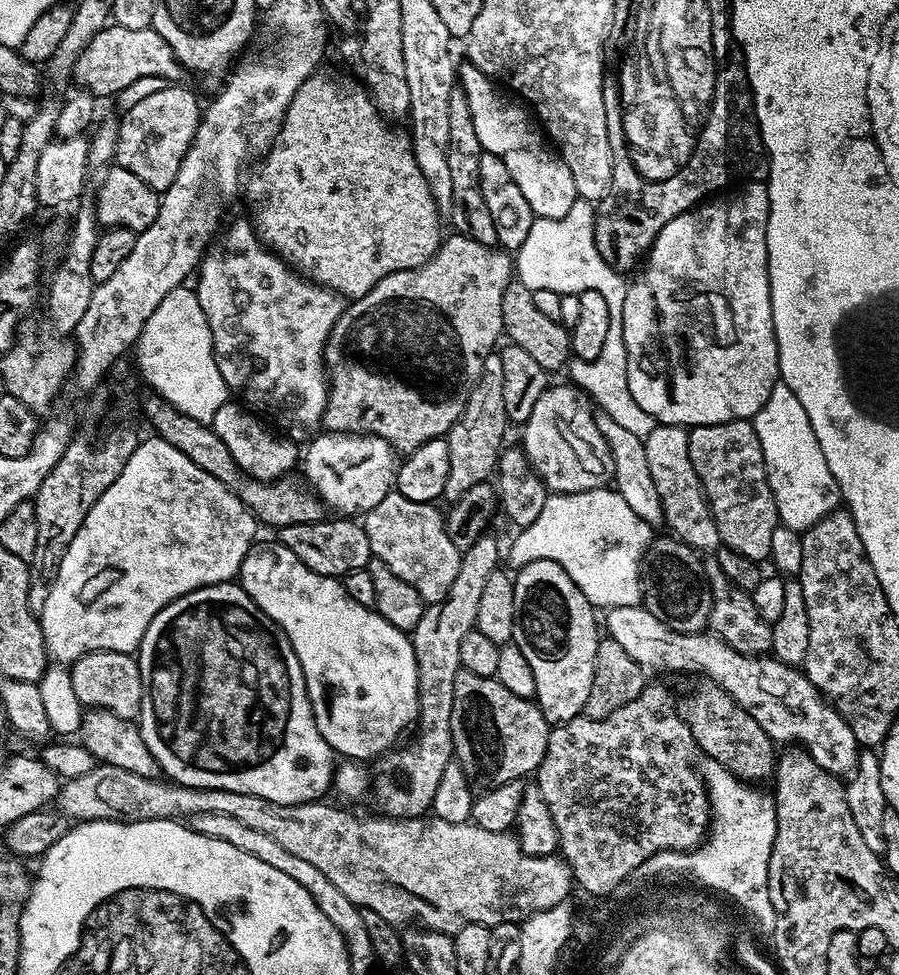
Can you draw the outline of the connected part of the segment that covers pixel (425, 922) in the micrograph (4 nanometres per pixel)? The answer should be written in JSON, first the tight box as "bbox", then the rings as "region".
{"bbox":[54,763,574,936],"region":[[[97,763],[96,767],[90,770],[90,774],[81,774],[79,778],[63,781],[60,793],[58,793],[54,801],[54,808],[55,811],[63,812],[69,821],[72,822],[83,822],[85,820],[146,822],[147,820],[187,818],[194,814],[226,814],[229,818],[238,818],[238,822],[243,822],[246,826],[253,827],[254,830],[260,831],[261,834],[267,834],[269,838],[274,838],[274,842],[279,842],[285,850],[290,850],[290,854],[296,855],[297,858],[302,858],[305,862],[311,862],[313,866],[318,866],[318,870],[322,870],[323,874],[326,874],[326,877],[330,878],[330,882],[334,882],[334,886],[360,909],[369,908],[370,910],[374,910],[378,914],[382,914],[382,918],[385,918],[386,921],[397,926],[406,926],[411,922],[417,922],[419,925],[429,928],[433,932],[442,932],[451,936],[456,935],[458,930],[463,928],[463,926],[470,924],[486,925],[489,928],[493,928],[504,923],[519,923],[538,911],[544,911],[547,908],[552,908],[560,902],[565,901],[569,897],[568,890],[570,886],[573,887],[574,873],[571,867],[559,855],[531,856],[530,854],[526,854],[522,850],[519,839],[511,831],[491,832],[490,830],[482,830],[477,824],[471,822],[466,824],[442,822],[442,818],[431,814],[411,818],[389,818],[380,814],[376,815],[377,817],[368,816],[363,820],[362,817],[355,816],[354,813],[347,812],[344,808],[335,808],[334,805],[328,803],[313,802],[311,804],[286,806],[278,802],[270,802],[270,798],[258,798],[258,794],[238,794],[237,792],[218,790],[217,788],[188,788],[184,784],[165,782],[160,778],[151,780],[145,776],[130,774],[130,770],[122,770],[118,766]]]}

